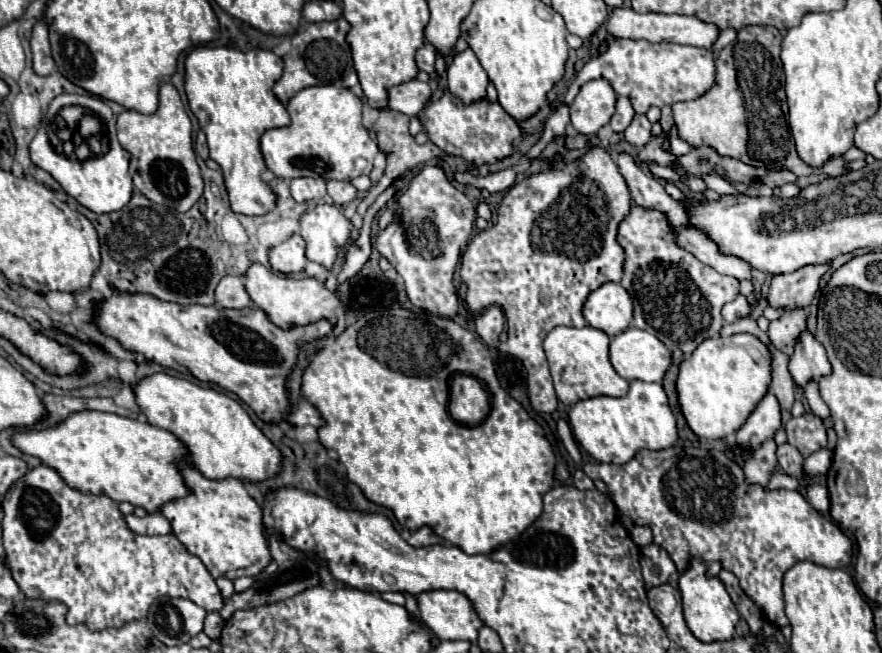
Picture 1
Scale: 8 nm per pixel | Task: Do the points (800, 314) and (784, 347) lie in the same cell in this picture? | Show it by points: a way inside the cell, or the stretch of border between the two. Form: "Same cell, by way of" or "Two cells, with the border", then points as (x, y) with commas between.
Same cell, by way of (790, 331)

